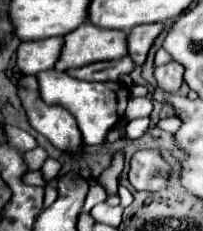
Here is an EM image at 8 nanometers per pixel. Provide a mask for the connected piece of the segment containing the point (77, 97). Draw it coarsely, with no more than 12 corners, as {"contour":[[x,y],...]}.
{"contour":[[40,72],[40,96],[72,112],[86,144],[104,144],[128,88]]}

